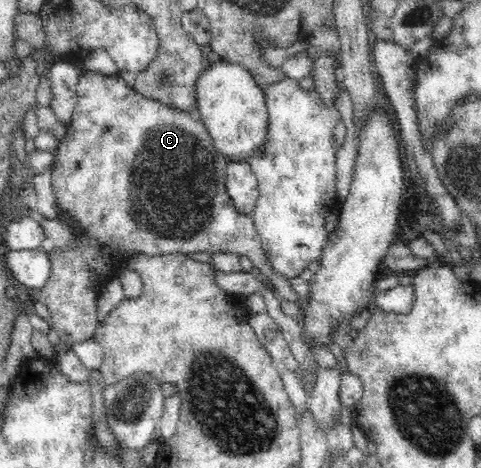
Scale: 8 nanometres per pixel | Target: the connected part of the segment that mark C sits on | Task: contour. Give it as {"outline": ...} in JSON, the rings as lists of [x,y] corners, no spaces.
{"outline":[[[86,71],[79,78],[77,93],[71,121],[57,146],[51,168],[55,202],[61,219],[67,221],[67,216],[72,216],[76,242],[47,253],[51,273],[45,286],[36,290],[36,300],[47,306],[54,331],[63,345],[73,346],[93,339],[99,324],[97,302],[102,282],[113,278],[114,272],[124,270],[130,257],[197,252],[247,256],[252,260],[255,273],[272,285],[282,299],[300,304],[289,279],[275,273],[269,265],[252,216],[239,214],[232,205],[226,184],[228,160],[218,152],[197,116],[144,97],[134,87],[126,85],[118,74]]]}

